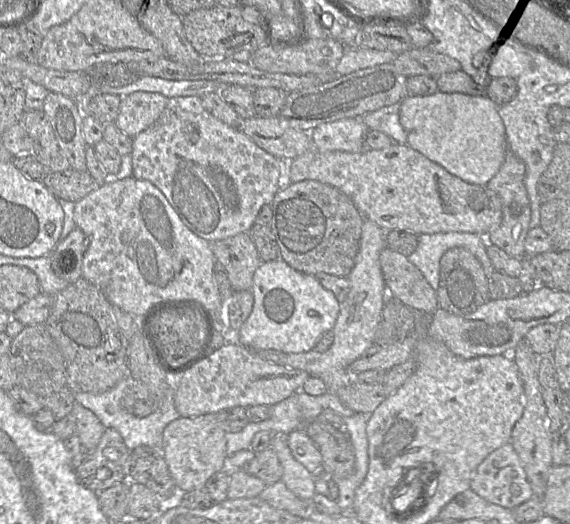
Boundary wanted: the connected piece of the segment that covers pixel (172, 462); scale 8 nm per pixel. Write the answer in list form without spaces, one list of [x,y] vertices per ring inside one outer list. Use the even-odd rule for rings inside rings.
[[[216,414],[179,417],[165,427],[162,441],[163,457],[180,492],[204,488],[212,475],[225,470],[225,434]]]

